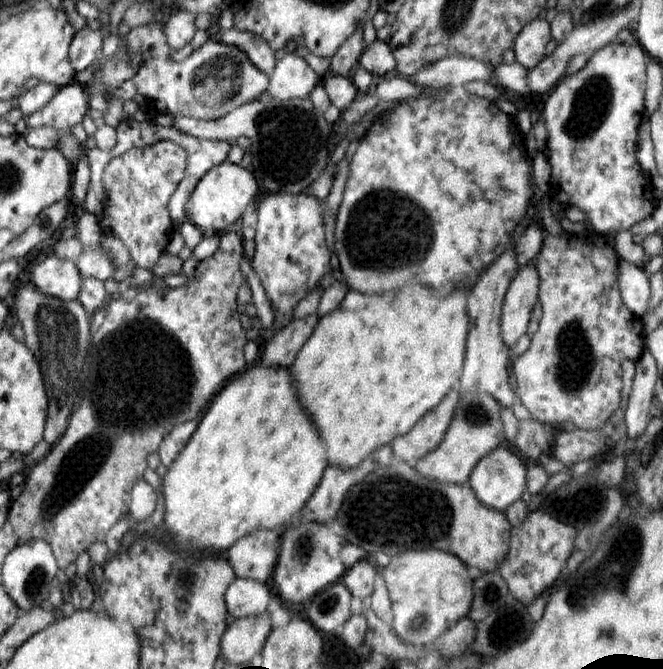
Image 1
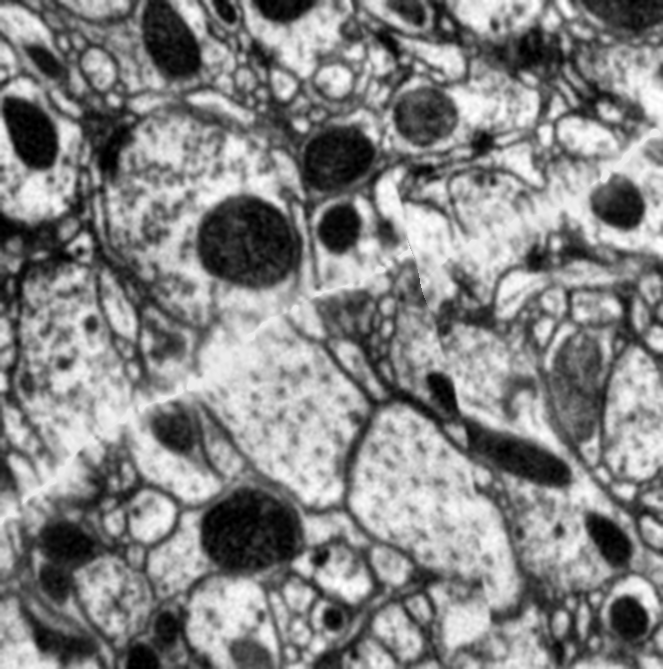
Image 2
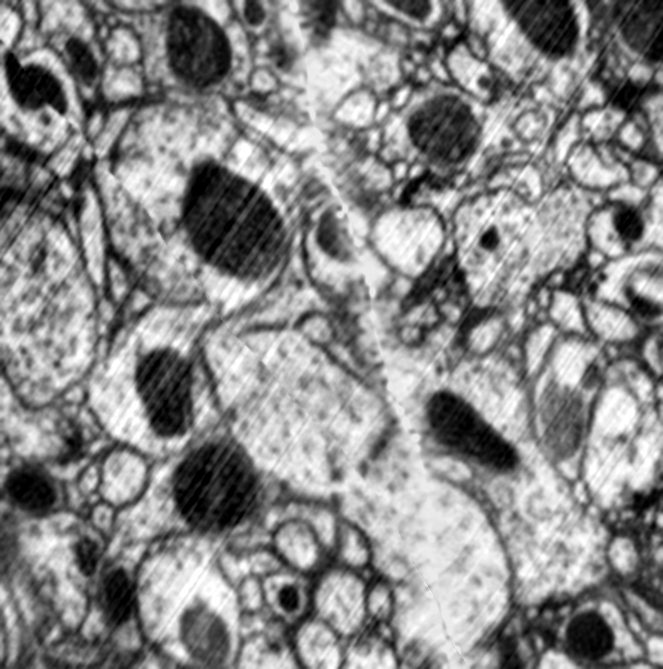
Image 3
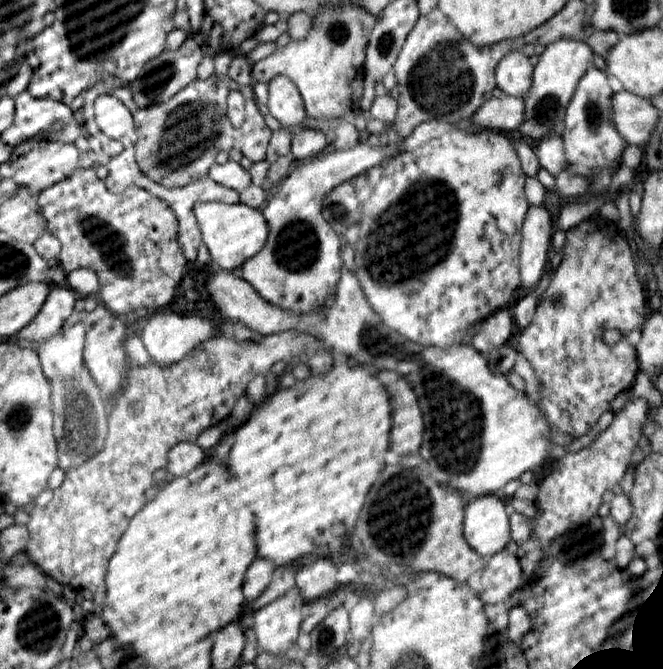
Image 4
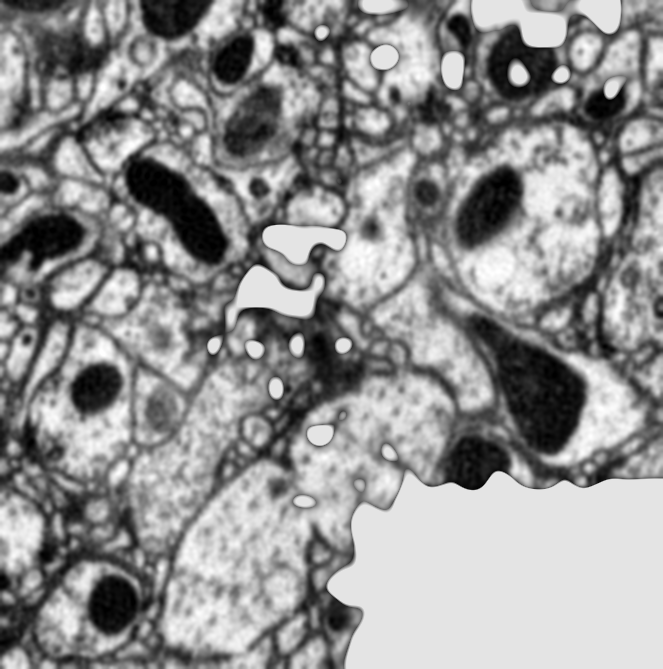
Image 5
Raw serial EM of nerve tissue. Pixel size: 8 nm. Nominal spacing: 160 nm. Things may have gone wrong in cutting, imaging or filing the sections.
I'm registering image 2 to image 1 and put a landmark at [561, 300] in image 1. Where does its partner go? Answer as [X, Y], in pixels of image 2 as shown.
[89, 325]

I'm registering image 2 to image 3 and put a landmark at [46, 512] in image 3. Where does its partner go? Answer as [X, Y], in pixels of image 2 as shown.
[77, 568]

